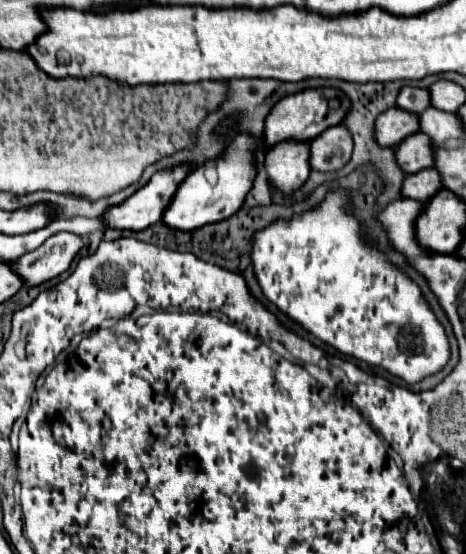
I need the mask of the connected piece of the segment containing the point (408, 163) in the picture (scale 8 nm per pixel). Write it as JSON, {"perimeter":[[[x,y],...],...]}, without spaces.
{"perimeter":[[[415,132],[407,136],[395,148],[395,160],[405,174],[415,174],[419,170],[431,168],[431,150],[427,150],[427,138]]]}

